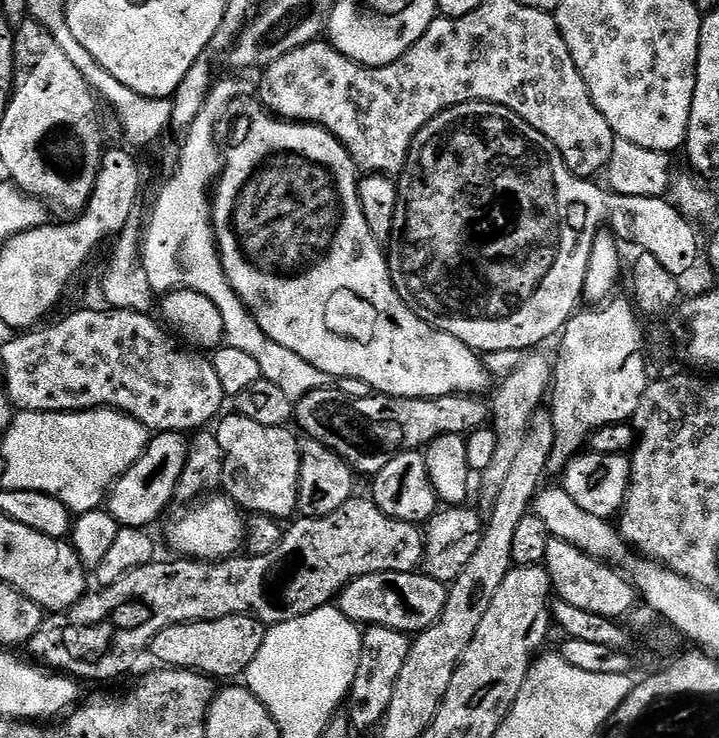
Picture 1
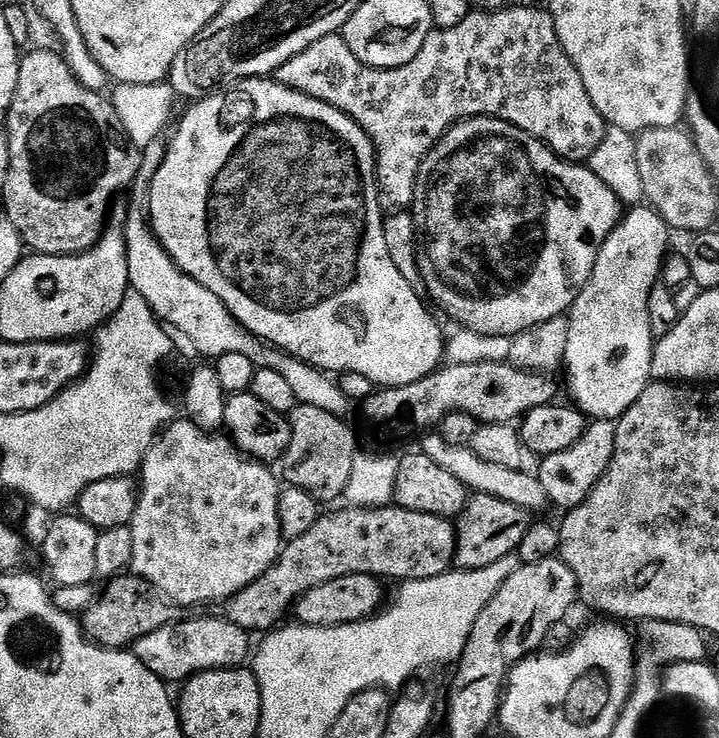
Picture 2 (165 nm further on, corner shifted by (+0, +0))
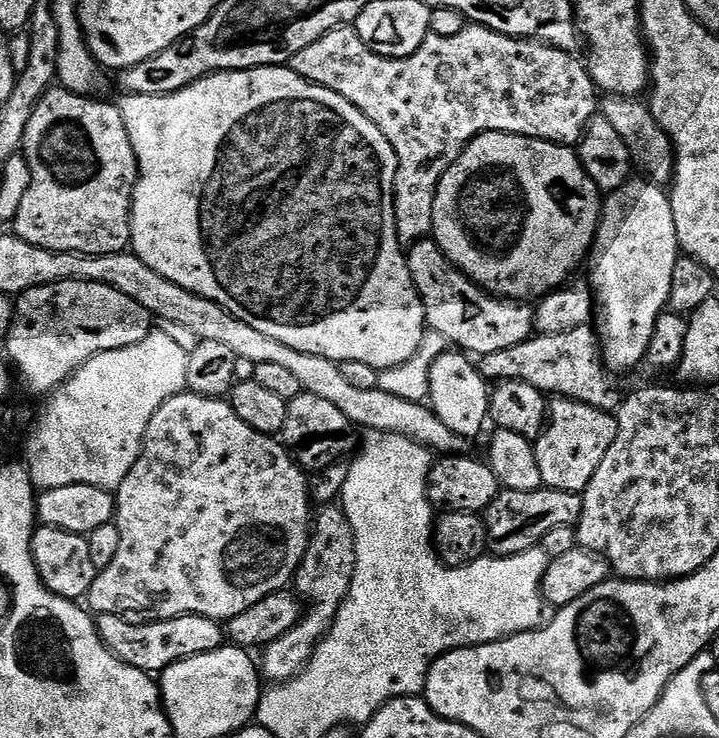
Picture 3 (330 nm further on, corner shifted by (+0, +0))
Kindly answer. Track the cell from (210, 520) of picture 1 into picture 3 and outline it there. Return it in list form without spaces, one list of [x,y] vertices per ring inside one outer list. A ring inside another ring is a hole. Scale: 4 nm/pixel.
[[[185,390],[165,402],[154,414],[154,418],[150,418],[150,426],[144,435],[144,449],[140,452],[138,462],[130,466],[130,474],[126,474],[122,486],[116,489],[114,495],[114,523],[118,526],[118,534],[122,534],[122,539],[118,541],[118,551],[110,561],[110,566],[97,571],[94,586],[90,586],[86,597],[87,607],[101,616],[128,616],[136,614],[132,612],[153,612],[151,615],[161,620],[169,620],[175,616],[205,616],[211,620],[226,622],[242,614],[242,610],[250,610],[254,602],[262,602],[262,598],[287,589],[295,577],[296,568],[302,562],[308,545],[310,497],[308,476],[304,469],[292,459],[288,449],[276,436],[267,436],[256,432],[254,426],[246,426],[246,422],[242,422],[242,418],[234,414],[231,403],[218,396],[203,396]]]

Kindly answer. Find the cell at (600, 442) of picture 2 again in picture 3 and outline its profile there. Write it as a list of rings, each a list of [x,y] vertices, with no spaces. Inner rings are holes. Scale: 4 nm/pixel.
[[[553,399],[548,405],[548,422],[544,425],[544,432],[534,441],[544,487],[582,494],[598,466],[602,466],[606,450],[614,446],[617,434],[613,413],[591,408],[577,400]]]

